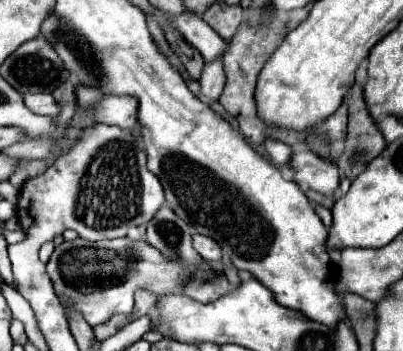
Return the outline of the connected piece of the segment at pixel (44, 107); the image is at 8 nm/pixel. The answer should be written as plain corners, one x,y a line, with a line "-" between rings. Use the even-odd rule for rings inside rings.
25,93
23,103
27,105
27,109
31,109
33,113
39,113
39,115
55,117
59,113
59,105
55,103
55,99
51,95
45,95
45,93
39,93
39,95

